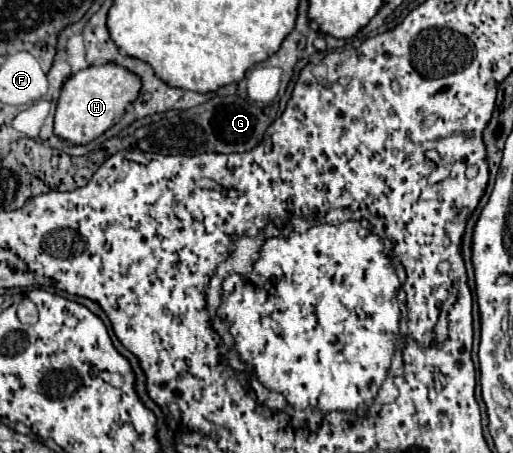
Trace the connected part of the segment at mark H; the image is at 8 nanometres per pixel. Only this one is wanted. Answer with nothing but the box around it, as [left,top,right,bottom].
[54,63,142,145]

